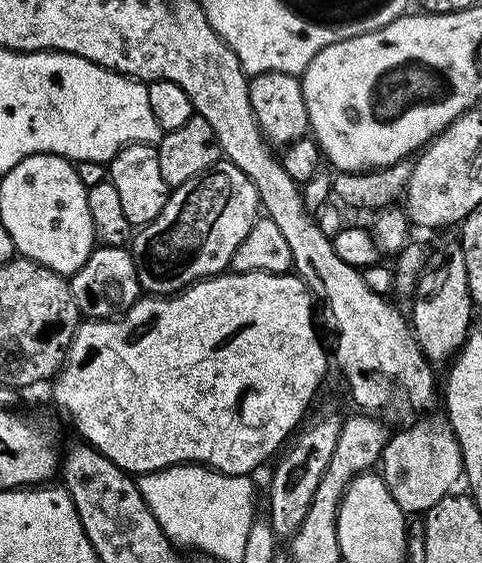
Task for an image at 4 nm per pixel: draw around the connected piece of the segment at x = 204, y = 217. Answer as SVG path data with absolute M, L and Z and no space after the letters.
M220 162L208 172L189 178L168 195L161 212L134 237L140 289L153 296L173 296L198 280L220 275L241 246L241 238L249 234L260 216L255 183L237 165Z

